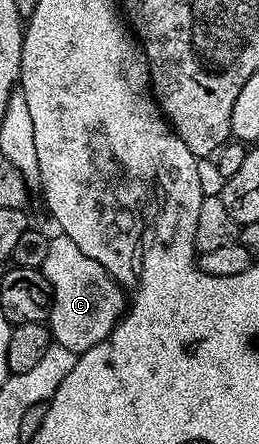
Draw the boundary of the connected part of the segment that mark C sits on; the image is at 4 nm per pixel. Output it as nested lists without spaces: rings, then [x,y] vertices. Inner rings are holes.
[[[56,235],[48,242],[42,272],[52,288],[50,328],[53,342],[77,355],[102,343],[126,312],[126,293],[90,255],[82,255],[69,237]]]

